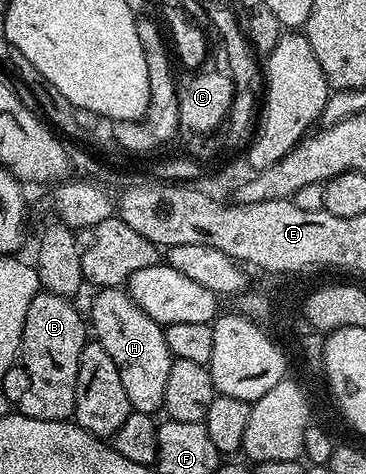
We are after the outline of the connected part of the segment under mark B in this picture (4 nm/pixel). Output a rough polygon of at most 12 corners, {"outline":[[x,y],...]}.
{"outline":[[40,292],[24,316],[16,406],[73,419],[88,322],[69,297]]}

